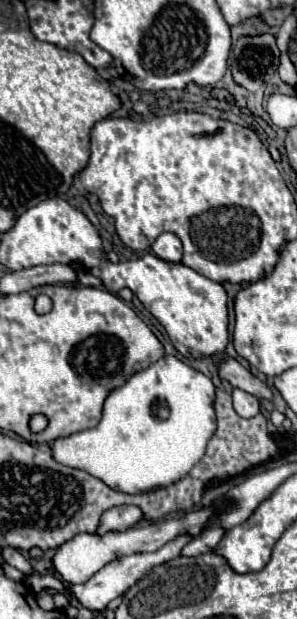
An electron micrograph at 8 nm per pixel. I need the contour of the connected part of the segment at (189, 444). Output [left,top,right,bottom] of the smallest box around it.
[53,356,215,494]

